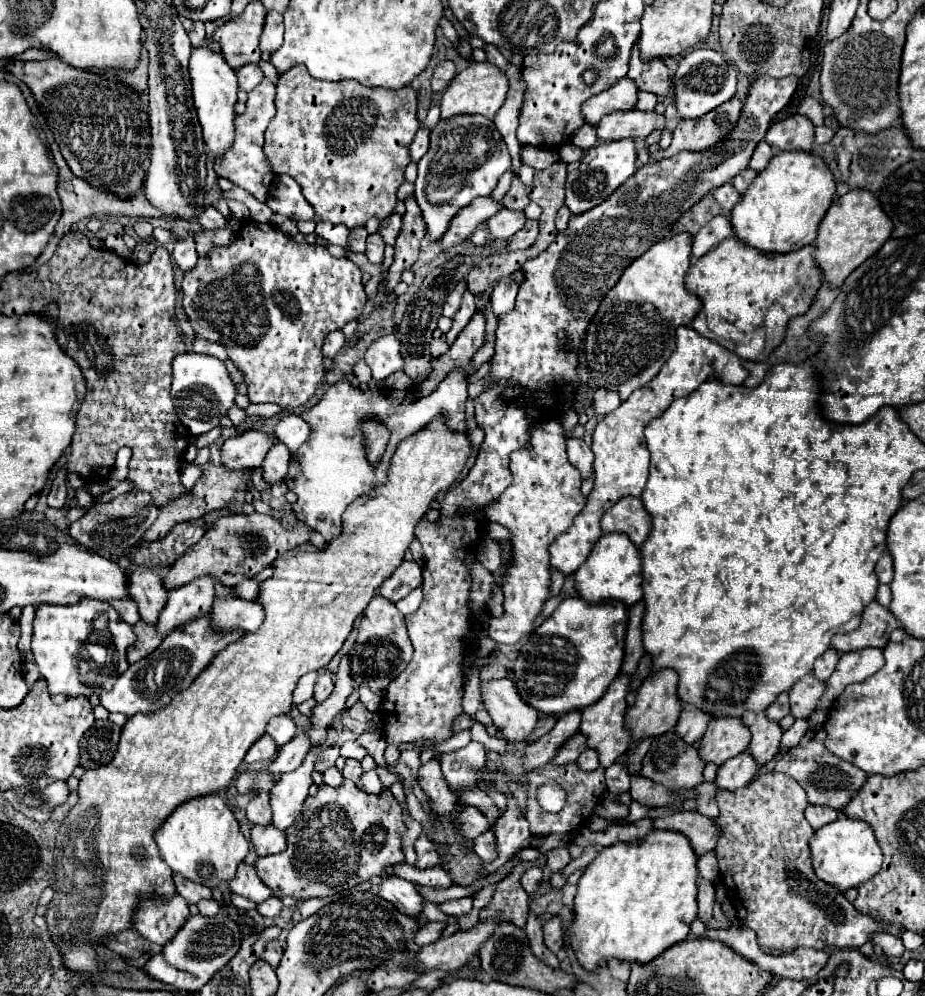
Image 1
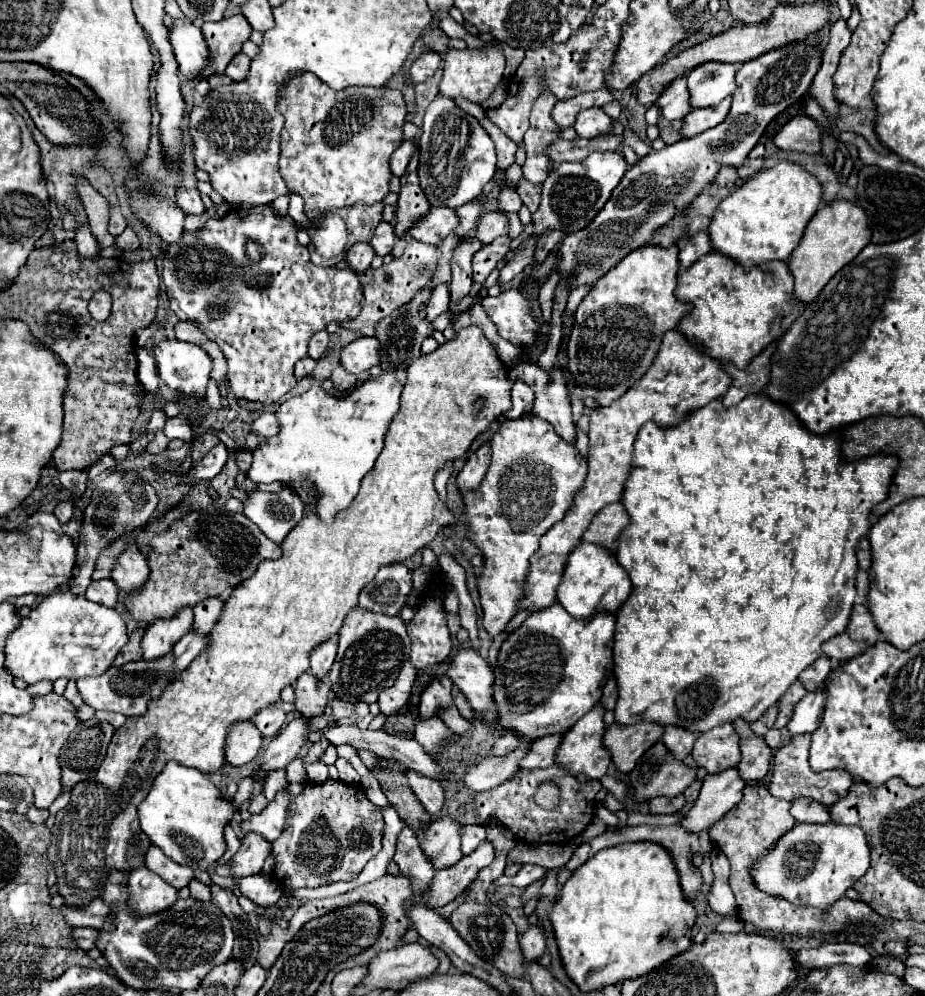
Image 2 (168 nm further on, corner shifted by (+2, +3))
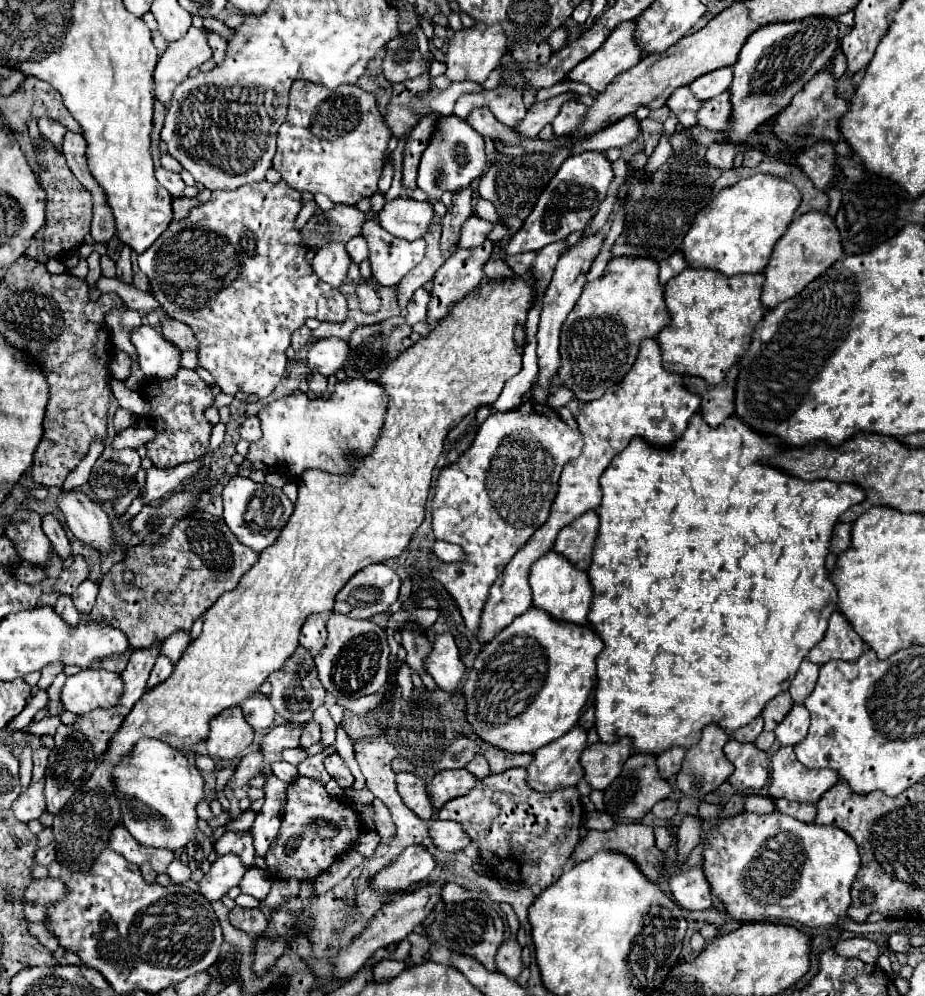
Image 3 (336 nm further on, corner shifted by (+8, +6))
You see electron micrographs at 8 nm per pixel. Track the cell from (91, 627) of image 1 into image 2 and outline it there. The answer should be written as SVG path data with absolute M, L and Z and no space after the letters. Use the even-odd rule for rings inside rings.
M69 590L53 592L7 638L5 670L27 684L39 680L55 682L61 676L73 680L79 676L99 676L111 666L125 644L127 626L113 608L99 606L83 596L73 596Z

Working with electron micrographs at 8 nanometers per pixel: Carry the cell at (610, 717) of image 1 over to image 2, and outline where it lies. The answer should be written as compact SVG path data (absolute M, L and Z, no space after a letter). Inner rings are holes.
M597 704L595 710L585 714L561 740L555 752L555 764L559 764L571 776L587 776L599 780L605 776L611 758L603 750L603 714L605 710Z

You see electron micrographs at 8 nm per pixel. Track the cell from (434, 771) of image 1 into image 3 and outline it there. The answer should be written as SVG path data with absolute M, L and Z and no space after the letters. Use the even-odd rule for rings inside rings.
M397 773L397 791L405 799L405 805L413 809L421 819L431 819L433 805L427 793L427 785L419 775Z

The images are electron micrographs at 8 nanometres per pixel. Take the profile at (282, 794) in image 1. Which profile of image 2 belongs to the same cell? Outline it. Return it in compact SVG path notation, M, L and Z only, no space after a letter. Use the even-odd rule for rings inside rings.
M279 790L277 798L261 814L251 816L241 822L243 834L255 832L255 834L263 836L267 842L273 842L275 838L279 838L279 834L283 832L285 818L287 818L289 800L291 800L291 796L287 796L285 790Z

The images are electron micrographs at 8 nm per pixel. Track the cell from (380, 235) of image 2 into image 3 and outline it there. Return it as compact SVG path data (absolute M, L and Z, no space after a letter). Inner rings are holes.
M357 235L357 237L353 237L347 245L347 251L351 253L351 257L353 257L353 261L355 263L361 263L361 261L365 261L367 257L369 257L369 251L367 251L367 243Z

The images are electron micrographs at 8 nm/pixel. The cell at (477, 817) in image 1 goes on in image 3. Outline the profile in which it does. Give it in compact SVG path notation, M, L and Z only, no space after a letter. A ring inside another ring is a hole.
M411 845L397 861L377 873L377 877L373 879L373 887L379 893L407 891L411 889L411 885L427 881L435 867L435 857L423 845Z

